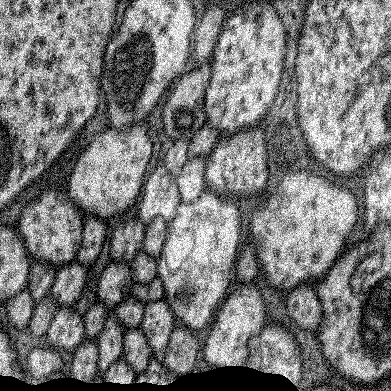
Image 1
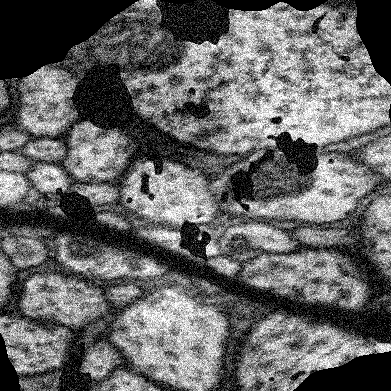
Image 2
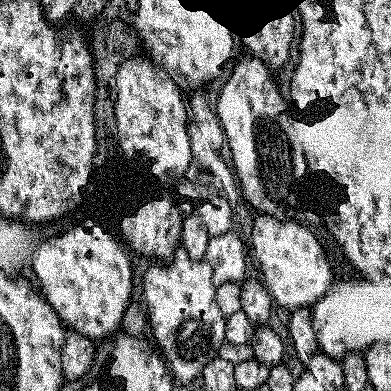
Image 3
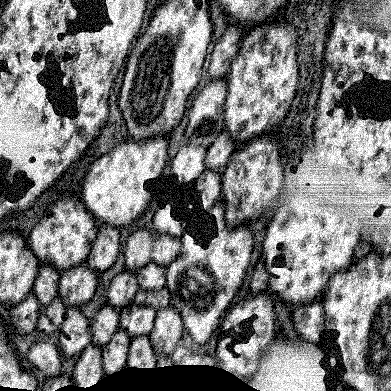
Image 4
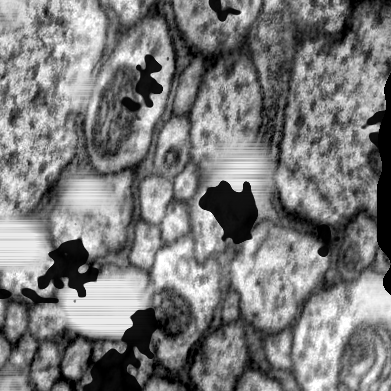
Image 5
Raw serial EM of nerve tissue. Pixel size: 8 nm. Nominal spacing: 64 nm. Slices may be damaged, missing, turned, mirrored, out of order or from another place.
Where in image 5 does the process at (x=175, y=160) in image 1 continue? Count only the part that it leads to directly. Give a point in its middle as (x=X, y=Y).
(x=155, y=193)

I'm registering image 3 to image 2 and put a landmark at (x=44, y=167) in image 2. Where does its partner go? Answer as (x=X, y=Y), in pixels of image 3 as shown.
(x=337, y=372)

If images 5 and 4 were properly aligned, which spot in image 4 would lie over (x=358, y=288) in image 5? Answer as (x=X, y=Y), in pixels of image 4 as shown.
(x=388, y=268)

